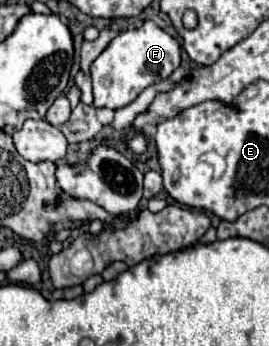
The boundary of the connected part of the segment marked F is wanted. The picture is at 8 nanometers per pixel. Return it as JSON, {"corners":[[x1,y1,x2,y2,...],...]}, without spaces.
{"corners":[[146,21,140,29,122,31,110,45,98,55,90,67,94,87,94,107,122,109,132,103,146,87,168,79,180,67,178,41,162,31,154,21]]}

